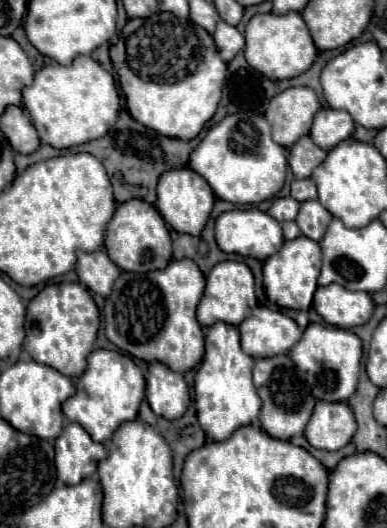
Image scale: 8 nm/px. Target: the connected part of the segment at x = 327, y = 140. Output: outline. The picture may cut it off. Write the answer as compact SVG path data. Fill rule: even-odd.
M327 107L313 117L313 127L309 135L321 149L333 149L337 143L349 139L353 135L353 129L355 123L347 111Z

